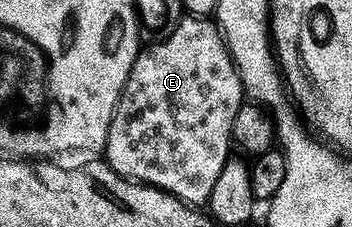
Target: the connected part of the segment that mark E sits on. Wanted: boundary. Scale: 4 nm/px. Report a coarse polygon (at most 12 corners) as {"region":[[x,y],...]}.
{"region":[[215,21],[141,49],[115,174],[211,203],[244,85]]}

